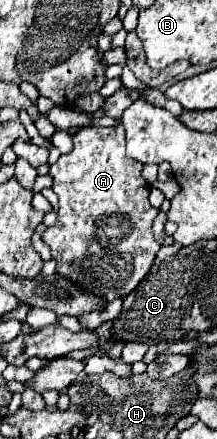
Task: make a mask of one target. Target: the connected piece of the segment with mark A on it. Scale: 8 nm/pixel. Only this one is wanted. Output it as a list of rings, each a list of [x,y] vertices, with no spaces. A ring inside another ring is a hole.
[[[122,125],[84,127],[72,137],[72,141],[74,149],[68,155],[60,155],[60,159],[50,165],[50,175],[54,177],[52,189],[58,195],[58,221],[42,233],[42,239],[50,247],[60,275],[70,277],[108,301],[122,297],[122,293],[126,297],[144,279],[160,249],[152,235],[152,221],[156,219],[158,209],[148,203],[150,185],[140,175],[142,163],[124,153],[126,137]]]

